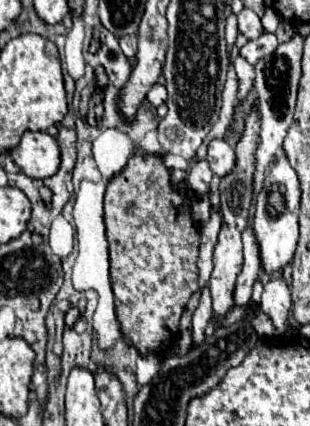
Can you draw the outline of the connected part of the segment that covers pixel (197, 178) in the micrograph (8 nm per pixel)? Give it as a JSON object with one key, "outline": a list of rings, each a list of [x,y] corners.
{"outline":[[[195,162],[189,170],[189,184],[195,194],[207,194],[211,184],[211,168],[205,162]]]}

